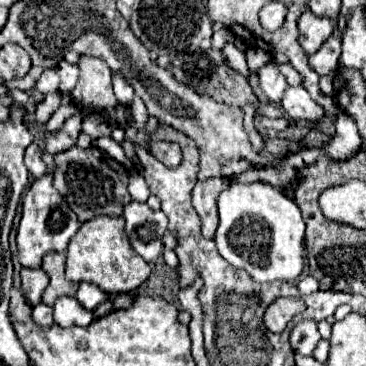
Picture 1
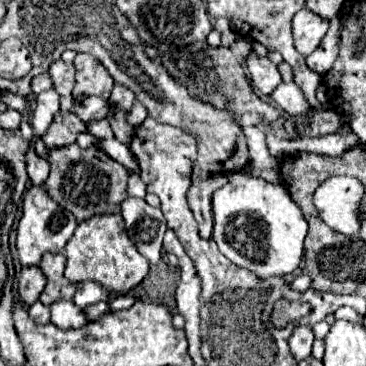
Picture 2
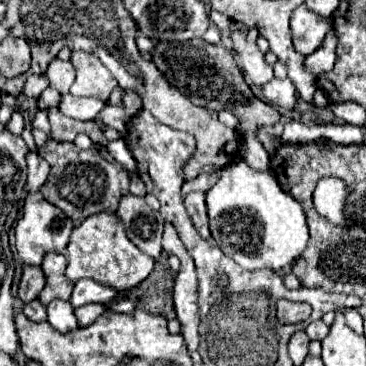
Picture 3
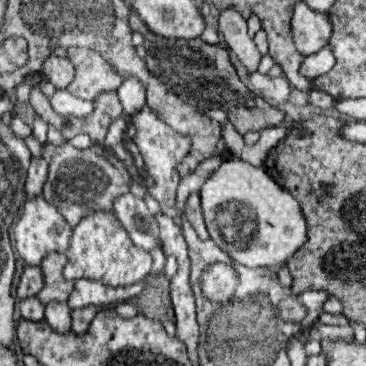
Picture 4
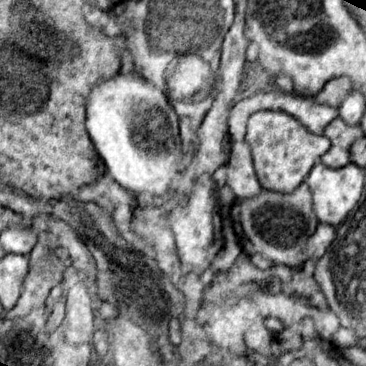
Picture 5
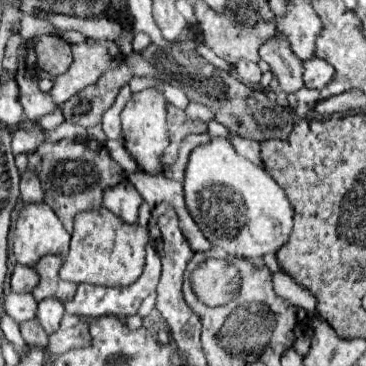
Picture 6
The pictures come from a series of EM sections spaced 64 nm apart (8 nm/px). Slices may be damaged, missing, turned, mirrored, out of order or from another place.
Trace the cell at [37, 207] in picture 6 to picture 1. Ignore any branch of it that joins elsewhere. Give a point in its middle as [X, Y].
[48, 225]

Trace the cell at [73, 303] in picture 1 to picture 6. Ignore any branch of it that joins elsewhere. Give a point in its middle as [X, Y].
[50, 313]

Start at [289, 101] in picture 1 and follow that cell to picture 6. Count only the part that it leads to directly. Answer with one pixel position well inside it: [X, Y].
[250, 73]

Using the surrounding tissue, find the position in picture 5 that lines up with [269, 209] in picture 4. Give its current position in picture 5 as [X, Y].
[113, 127]

